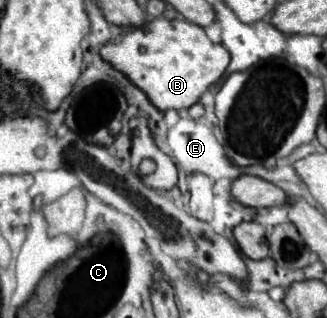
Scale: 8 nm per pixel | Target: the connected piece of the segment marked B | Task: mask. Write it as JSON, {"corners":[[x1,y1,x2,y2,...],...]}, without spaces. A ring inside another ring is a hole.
{"corners":[[160,17,146,21,142,27,122,27,120,31,122,37,116,43,104,43,100,55,142,89,158,111,180,111,194,105,224,75,230,63,230,53,220,43,212,43,204,29,190,21,168,21]]}

